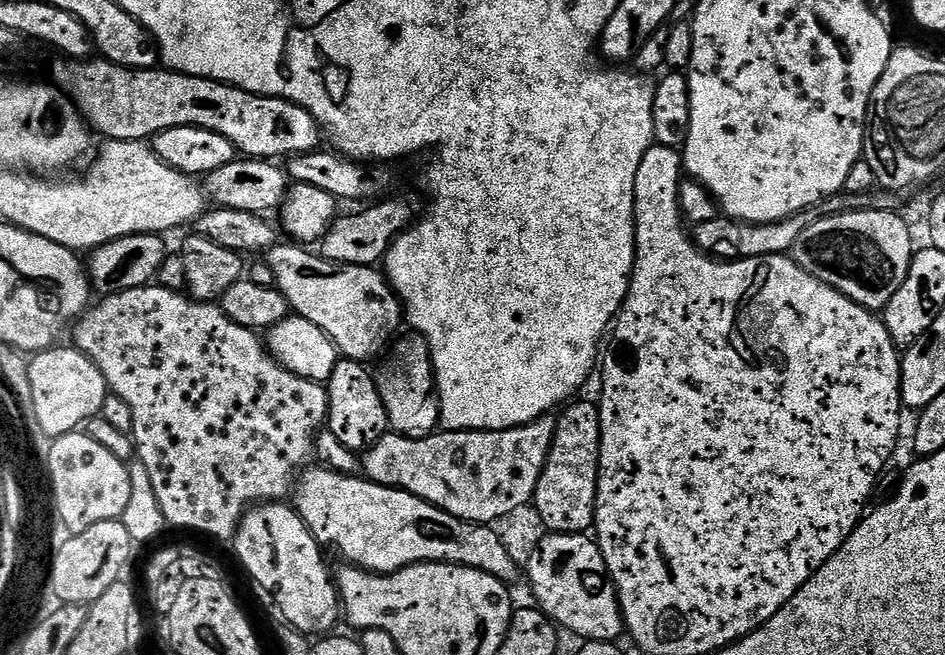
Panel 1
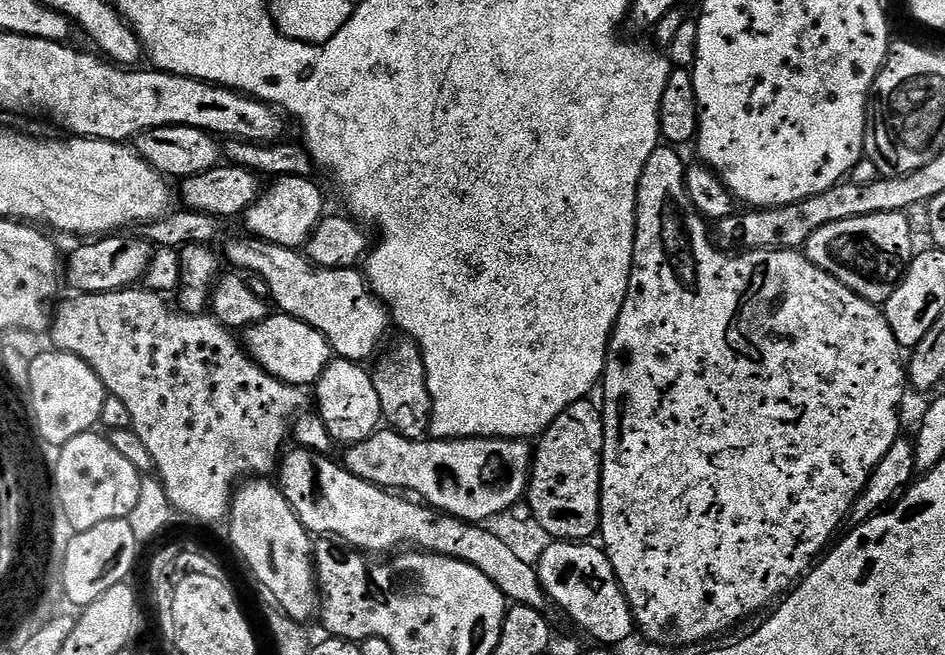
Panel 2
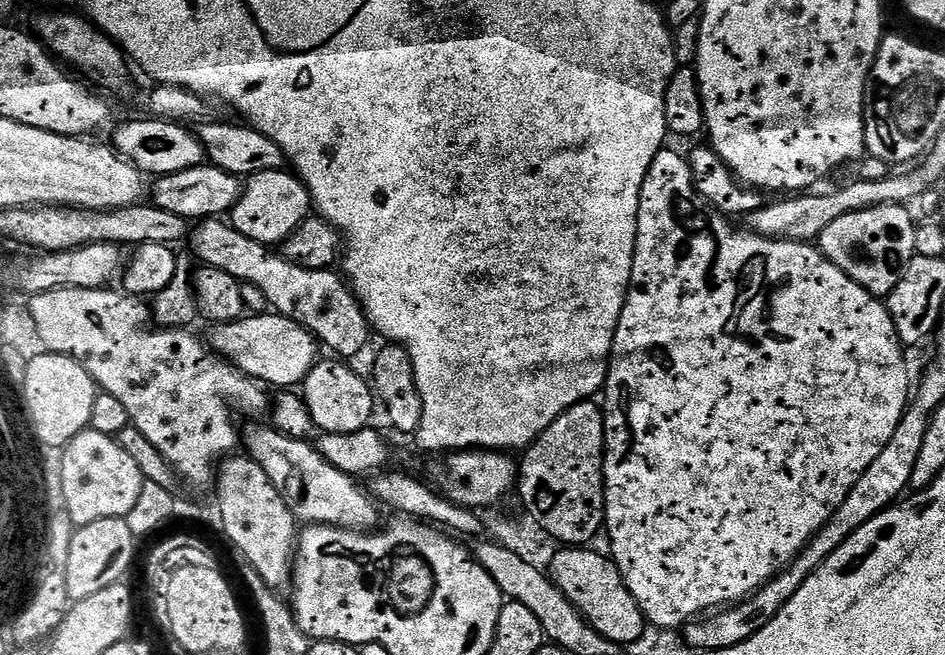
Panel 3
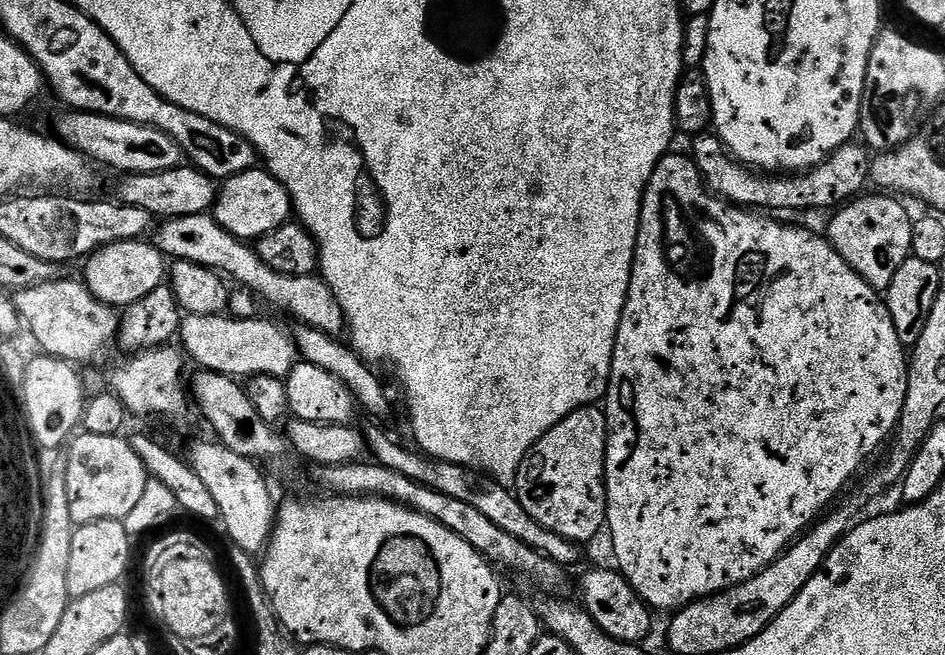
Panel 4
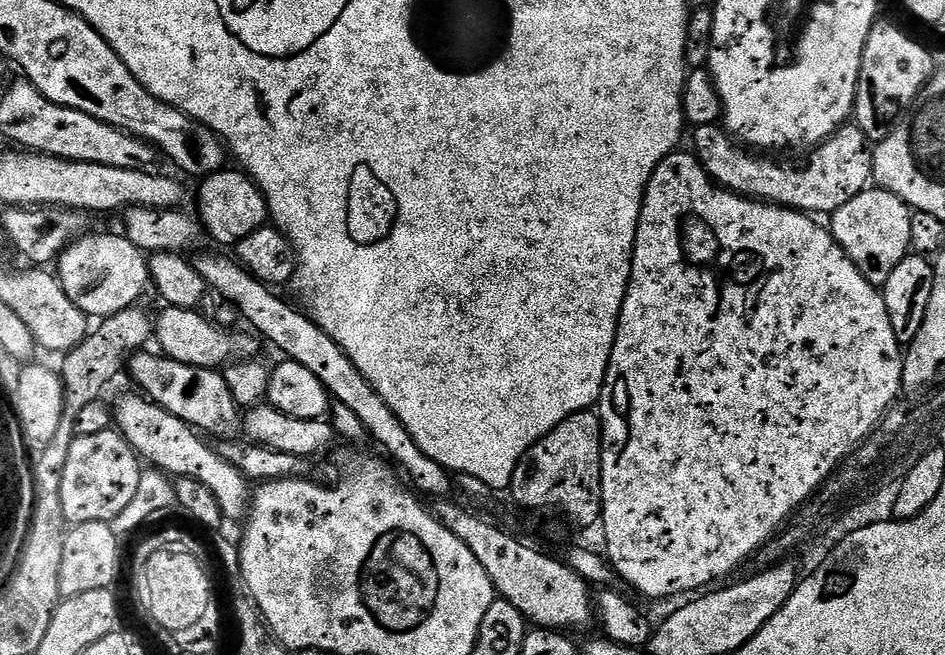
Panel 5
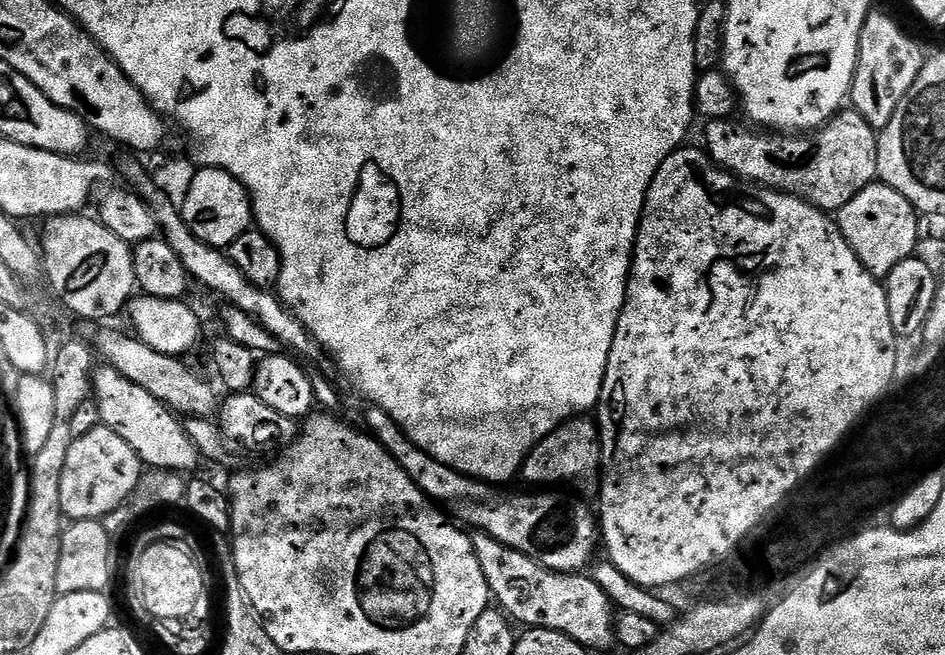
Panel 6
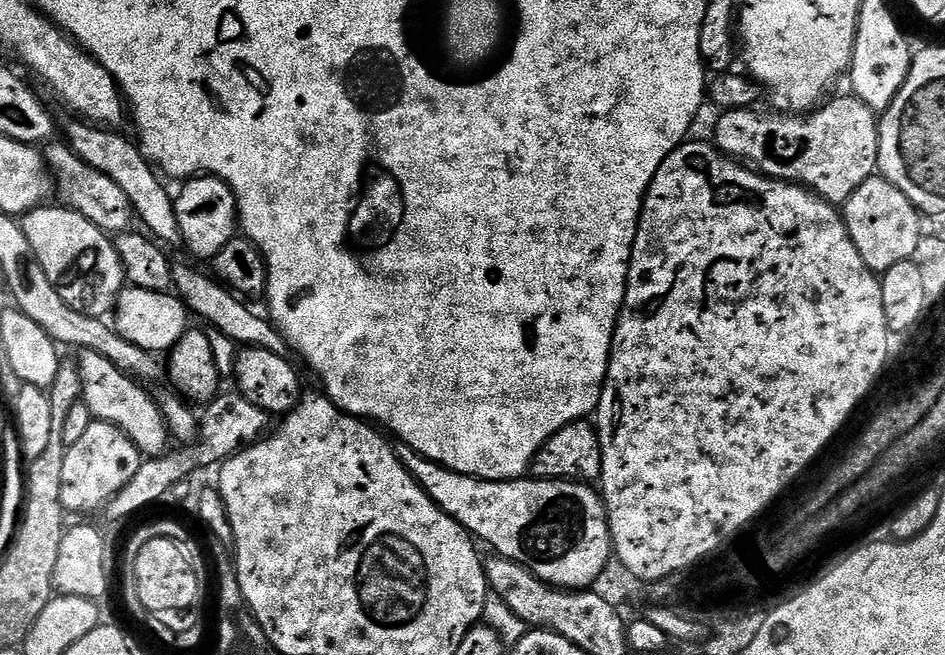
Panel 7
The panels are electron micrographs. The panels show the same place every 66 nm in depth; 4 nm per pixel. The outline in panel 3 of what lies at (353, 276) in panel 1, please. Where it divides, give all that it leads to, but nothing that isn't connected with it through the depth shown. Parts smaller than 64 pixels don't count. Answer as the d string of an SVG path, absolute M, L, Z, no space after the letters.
M224 218L199 221L191 229L191 240L191 255L197 261L200 259L201 265L226 270L226 274L240 281L241 285L253 284L264 295L265 302L272 307L269 309L275 315L301 324L323 347L325 344L332 351L329 353L340 358L352 358L348 356L358 355L367 346L370 333L368 319L339 271L326 268L306 270L302 266L294 266L294 262L269 245L254 242L254 238L246 238L246 234L238 234L238 230L234 230Z

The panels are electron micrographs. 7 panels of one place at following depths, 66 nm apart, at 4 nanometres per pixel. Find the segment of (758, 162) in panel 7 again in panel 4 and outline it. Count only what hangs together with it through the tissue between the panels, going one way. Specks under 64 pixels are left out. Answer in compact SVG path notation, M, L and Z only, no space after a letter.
M712 130L699 132L697 136L691 137L690 144L690 158L696 164L705 188L720 199L749 210L784 214L780 212L800 212L803 208L828 208L831 204L840 206L851 201L857 194L863 193L864 183L867 185L870 180L870 152L860 142L844 144L817 168L810 168L803 174L761 174L733 158L721 144L720 137Z

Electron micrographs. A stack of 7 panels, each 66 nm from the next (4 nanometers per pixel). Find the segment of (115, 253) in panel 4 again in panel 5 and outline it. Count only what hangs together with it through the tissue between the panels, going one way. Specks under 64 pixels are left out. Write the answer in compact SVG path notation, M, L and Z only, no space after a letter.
M96 232L73 242L58 261L58 279L66 294L89 318L107 318L133 307L150 284L148 260L127 236Z

